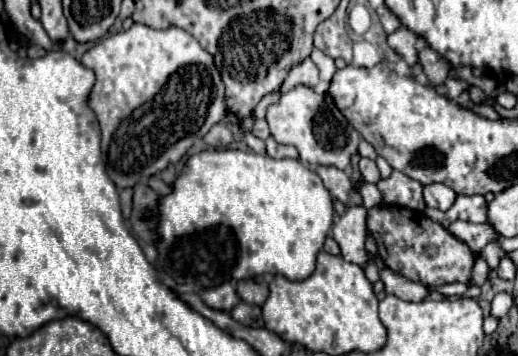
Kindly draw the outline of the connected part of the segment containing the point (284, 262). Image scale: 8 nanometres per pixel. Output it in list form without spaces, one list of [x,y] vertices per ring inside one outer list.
[[[210,149],[188,159],[184,171],[174,183],[174,191],[160,199],[160,241],[158,265],[178,283],[192,283],[198,289],[216,287],[230,279],[250,279],[252,275],[284,275],[290,281],[302,281],[312,275],[316,255],[332,227],[334,199],[322,179],[304,167],[298,159],[272,159],[268,155]]]

